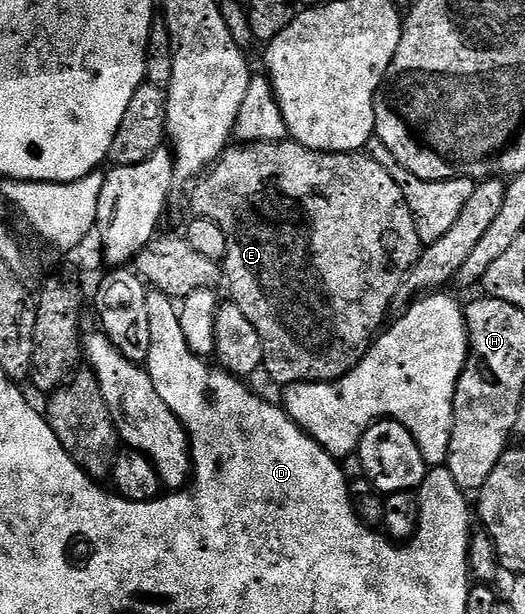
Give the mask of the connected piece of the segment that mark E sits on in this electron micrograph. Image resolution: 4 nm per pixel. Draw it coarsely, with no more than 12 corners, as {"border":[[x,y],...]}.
{"border":[[231,145],[190,206],[278,388],[360,364],[424,244],[365,152]]}

